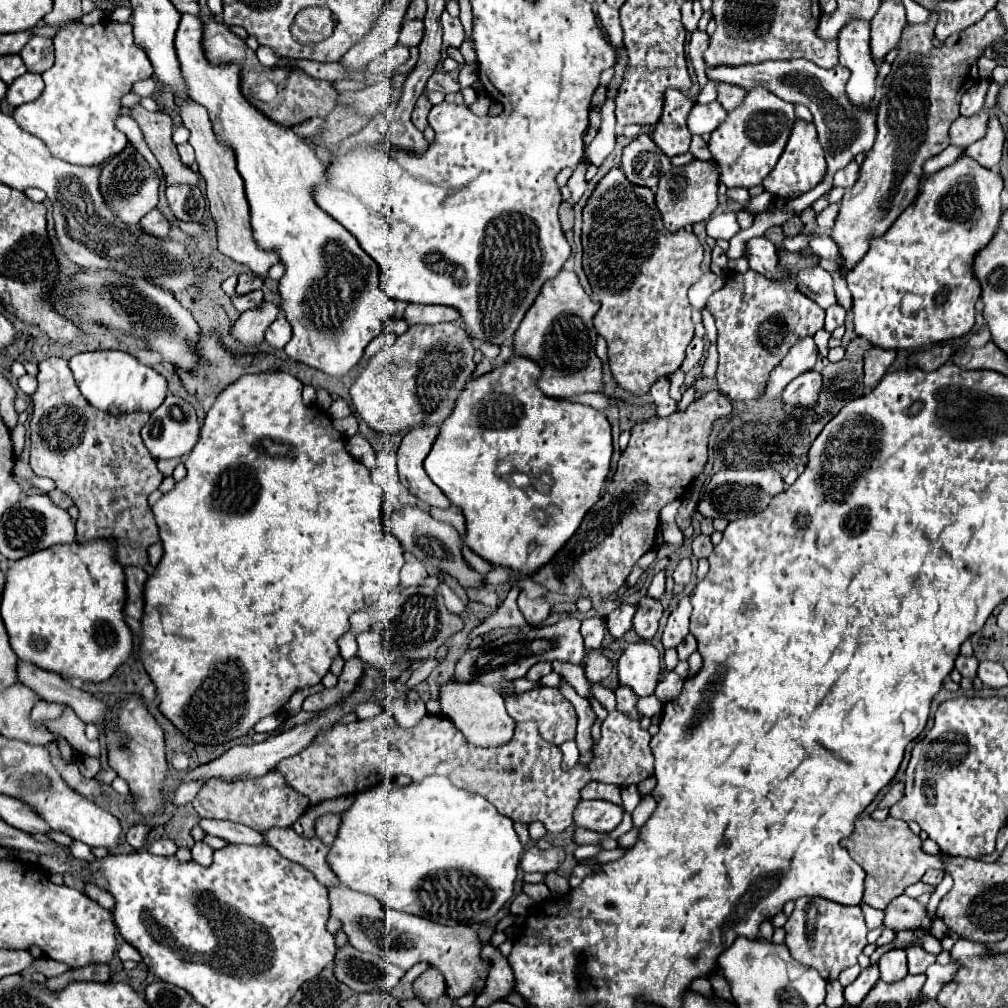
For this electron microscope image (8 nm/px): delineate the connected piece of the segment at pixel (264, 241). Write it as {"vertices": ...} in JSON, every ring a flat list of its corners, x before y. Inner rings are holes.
{"vertices":[[182,15,178,33,176,33,176,53,182,65,184,81,188,85,190,97,208,109,212,129,218,141,232,149,236,155,238,173,246,185,246,197,250,203,252,231,256,243,266,251,278,251,286,267,284,277,280,279,280,307,286,313,288,323,292,325,292,339,286,343,284,351,290,359,306,363,314,369,324,371,332,377,348,375,362,359,366,345,384,331,384,323,394,317,394,301,380,287,380,267,370,255,360,249,360,243,350,235,336,219,326,215,312,199,314,185,326,181,324,165,316,153,300,139,290,127,278,125,270,117,262,115,258,107,246,101,240,85,238,65,214,65,206,61,202,49,202,19,198,15]]}

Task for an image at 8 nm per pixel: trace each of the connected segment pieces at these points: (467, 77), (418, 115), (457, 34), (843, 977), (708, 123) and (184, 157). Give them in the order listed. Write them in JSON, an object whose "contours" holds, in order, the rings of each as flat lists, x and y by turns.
{"contours":[[[464,63,460,69,458,82,462,88,471,87,478,77,477,64]],[[426,91,418,97,416,101,416,109,412,113,412,123,418,127,418,129,424,129,426,127,426,117,428,117,428,111,432,109,432,103,428,101,428,95]],[[442,13,442,27,444,27,444,43,452,47,460,47,464,41,464,29,458,17,450,17,450,13]],[[852,965,852,967,848,967,848,969,844,969,840,975,838,975,838,981,840,981,840,985,842,987,846,987,846,985,850,985,856,977,858,977,858,973,860,973,862,969,860,969,860,965]],[[712,101,708,105,694,105,694,109,688,115,688,129,694,135,704,135,712,133,728,115,726,109,722,109,720,101]],[[188,142,177,145,177,150,184,165,188,165,188,167,190,167,190,165,195,162,194,149]]]}

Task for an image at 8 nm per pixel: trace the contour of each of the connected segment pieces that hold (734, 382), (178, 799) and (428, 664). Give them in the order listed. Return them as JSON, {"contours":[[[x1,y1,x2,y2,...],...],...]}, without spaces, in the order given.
{"contours":[[[782,249,778,251,778,261,786,269,786,277,774,281,752,269,746,273,728,273,724,287,706,305,718,327,718,387,732,401,760,399,768,373,786,357,790,347,802,337,814,337,824,325,822,317,826,311,814,305,804,293,798,293,796,285,798,269,816,267,820,259]],[[200,781,182,783,182,785,176,789,176,793,174,793,174,803,176,803,176,805,186,805,186,803,190,803,190,801,198,795,198,791,202,789,202,785,204,785,204,783,200,783]],[[430,659,430,661,424,661,424,663,420,663,418,665,418,669,412,673,412,677,406,681,406,687,408,689,414,689,418,683,422,683,430,673,432,673,432,669,438,665,438,661,436,659]]]}

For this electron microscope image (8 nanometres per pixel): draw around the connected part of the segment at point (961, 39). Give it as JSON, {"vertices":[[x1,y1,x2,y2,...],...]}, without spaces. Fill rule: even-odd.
{"vertices":[[990,9,982,21,968,29,950,35,940,47,932,45,936,23,938,13,930,13,926,23,908,23,904,27,902,39,896,45,898,55,892,63,892,71,886,75,878,91,876,143,866,153,858,181,844,193,832,229,832,239,840,249,844,269,852,269,866,255,870,239,882,237,898,215,914,201,924,175,924,163,950,145,948,129,960,115,960,99,966,89,970,89,970,83,978,83,980,79,976,69,978,59,990,43,1006,35,1006,27,996,9],[972,65,974,77,970,77]]}

